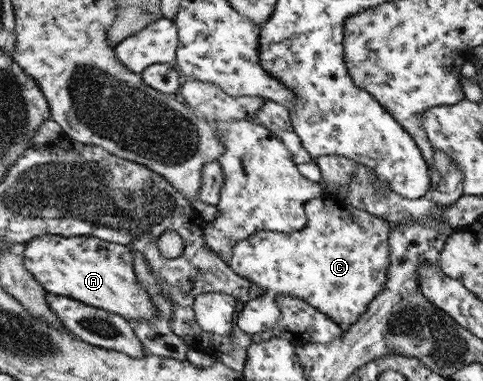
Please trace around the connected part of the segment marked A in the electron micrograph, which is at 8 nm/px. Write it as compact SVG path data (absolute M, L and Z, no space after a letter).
M45 233L26 242L19 251L24 255L27 269L43 284L47 293L68 296L117 313L132 324L139 319L157 320L157 307L135 274L134 255L128 246L96 236L64 237Z

